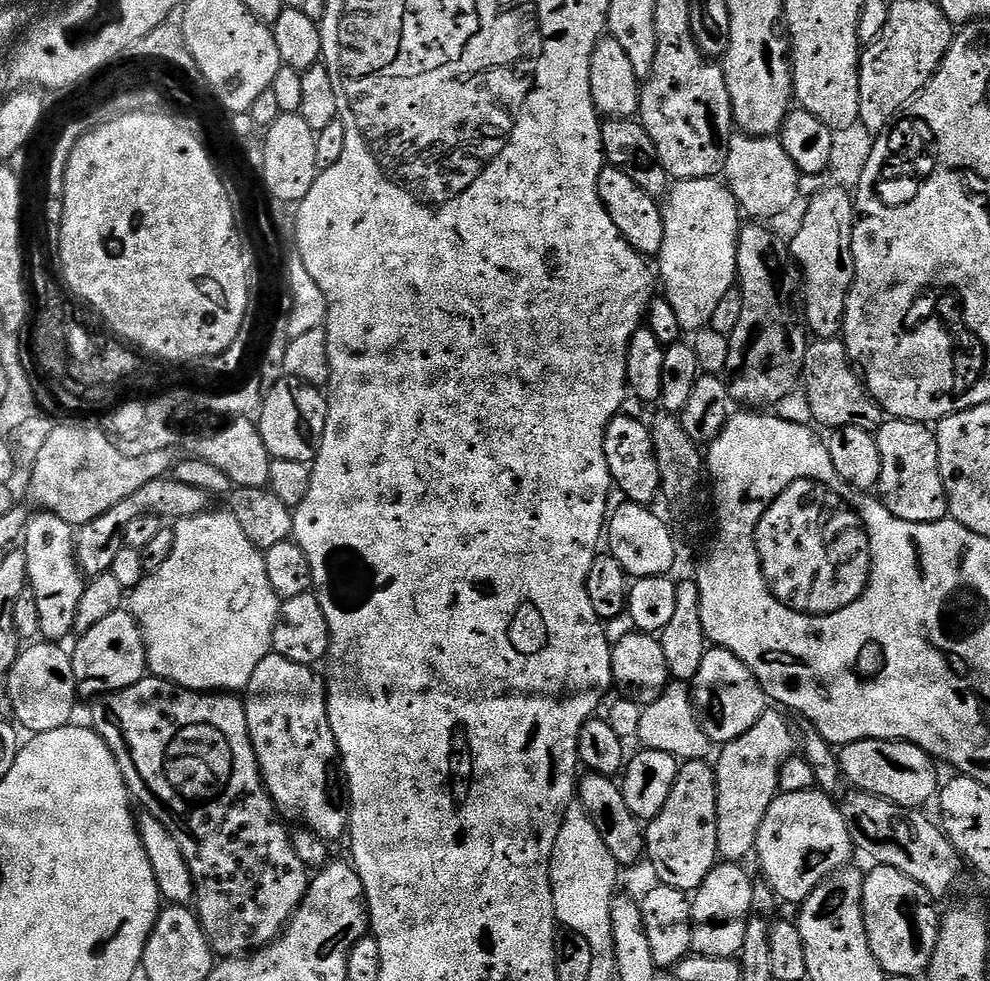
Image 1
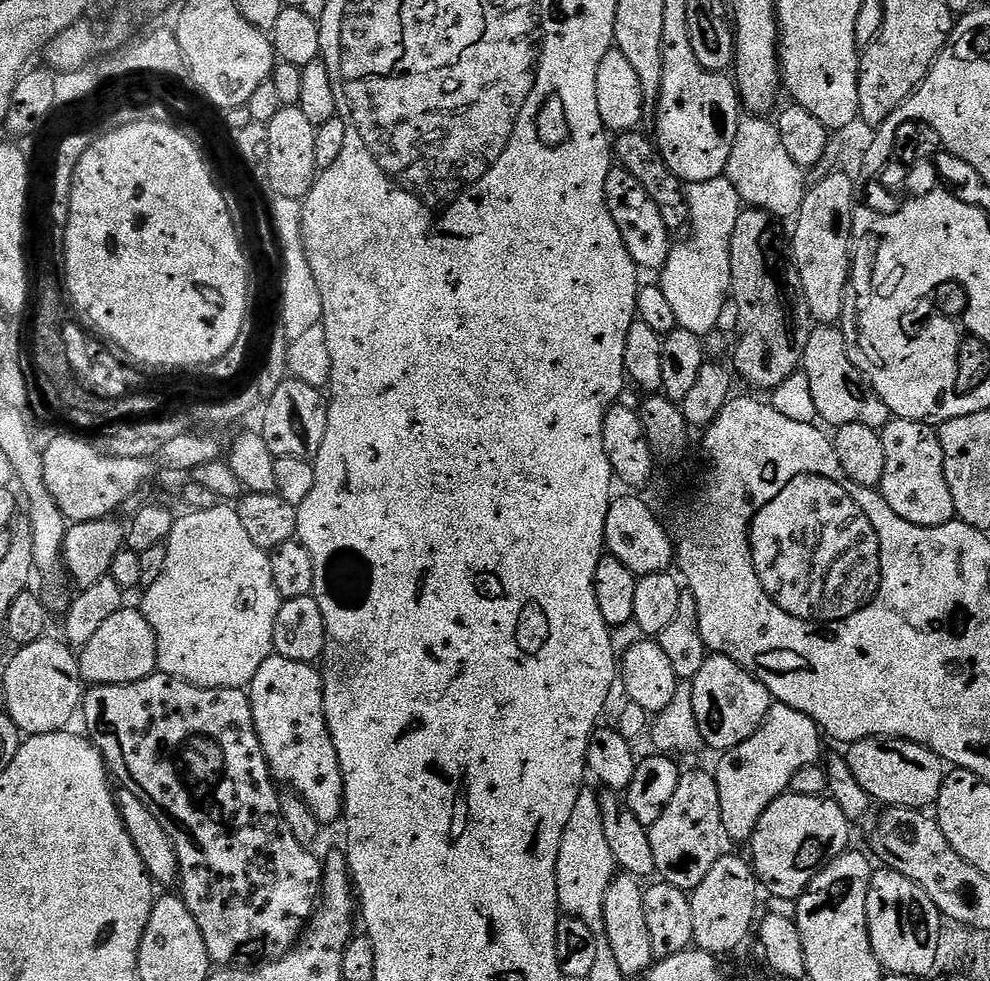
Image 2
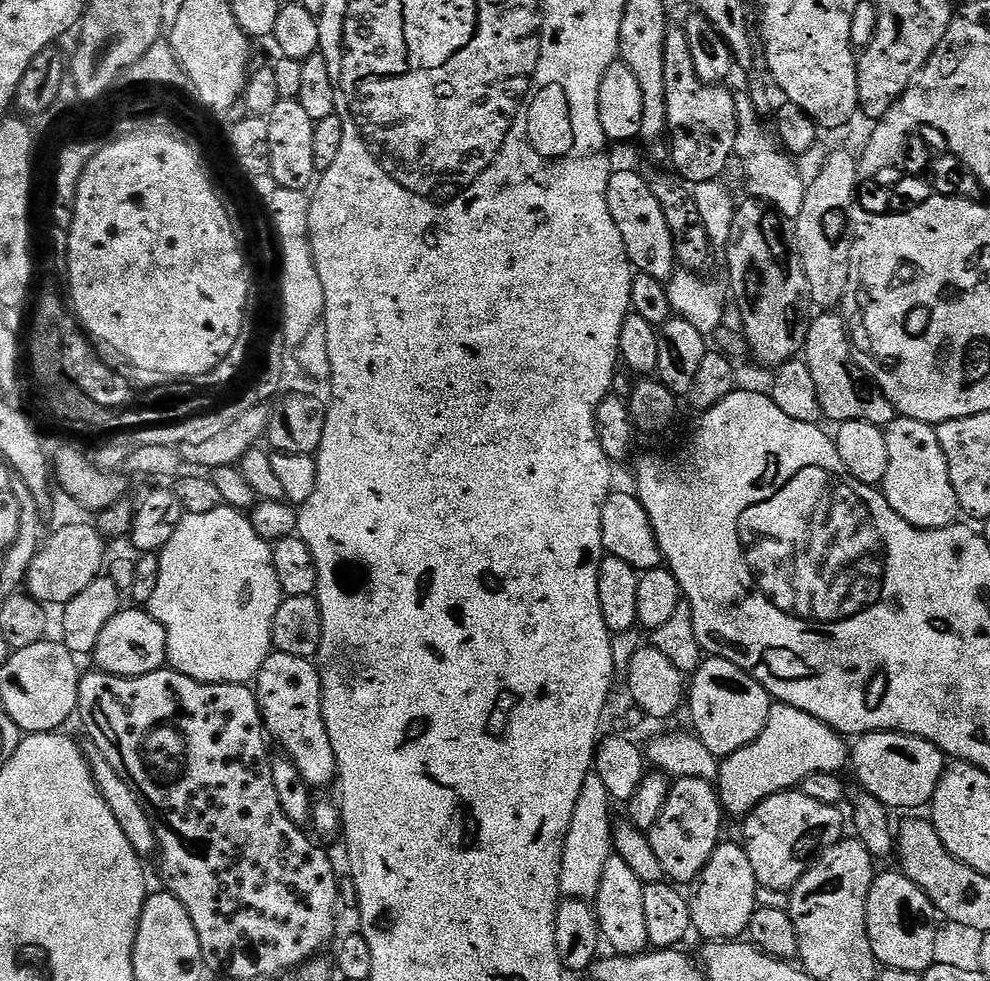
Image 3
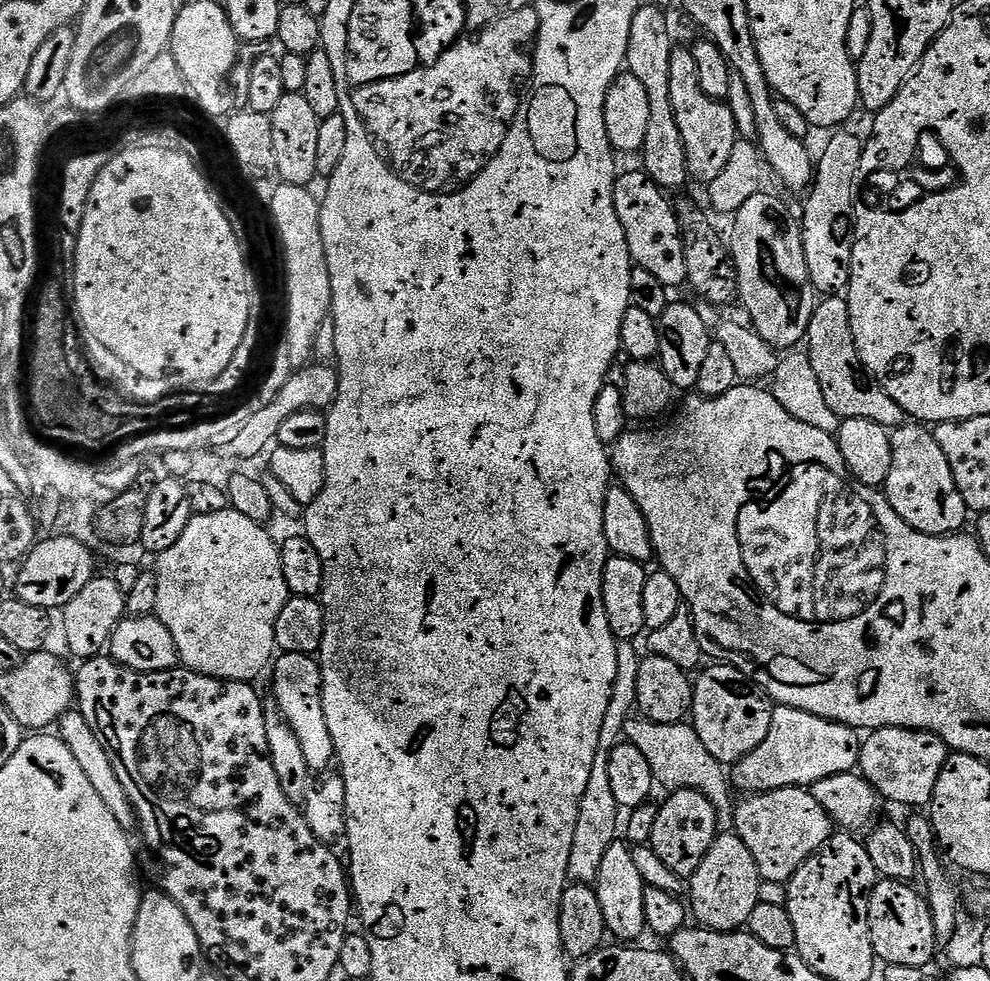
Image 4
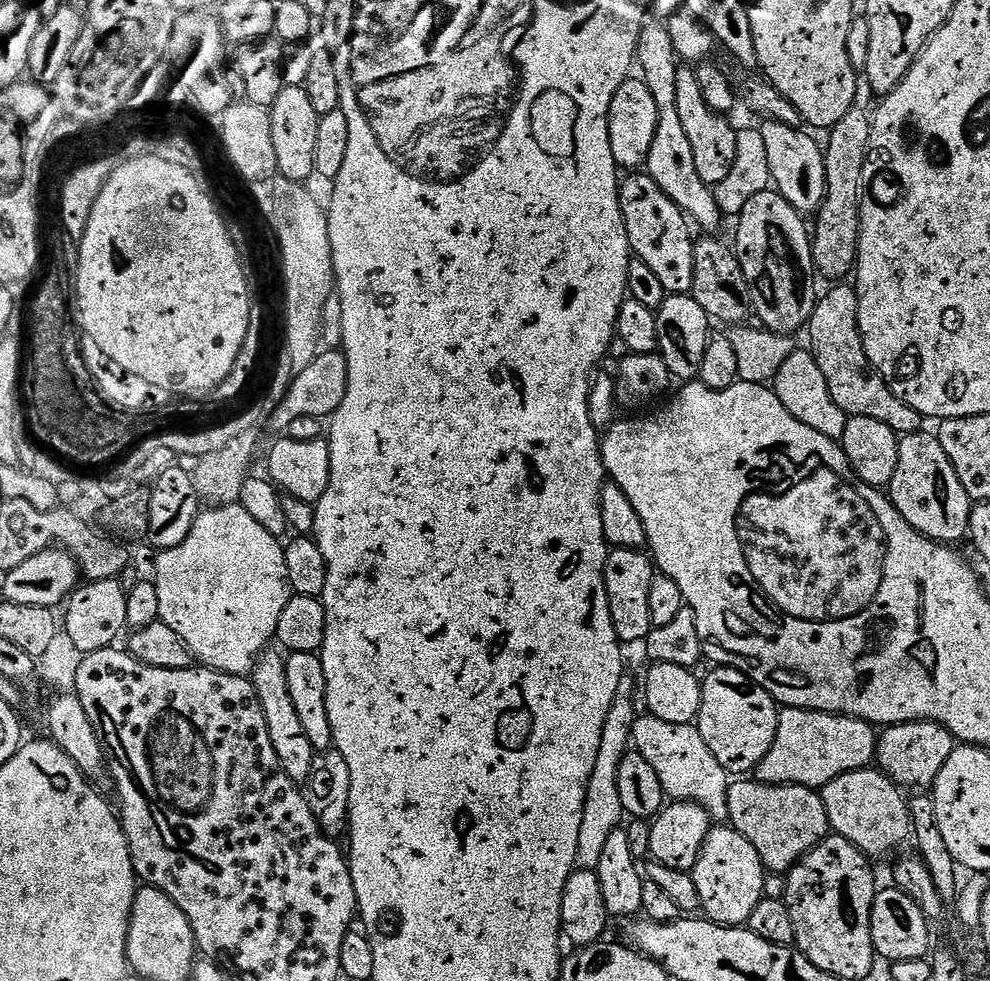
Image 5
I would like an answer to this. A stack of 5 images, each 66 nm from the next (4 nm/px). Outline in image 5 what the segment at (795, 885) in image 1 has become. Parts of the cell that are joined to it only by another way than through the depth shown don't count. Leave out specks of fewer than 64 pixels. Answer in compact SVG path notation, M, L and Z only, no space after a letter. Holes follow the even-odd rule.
M740 778L728 785L728 824L737 828L758 850L769 873L787 874L811 848L817 848L829 835L828 815L823 795L801 784L762 784Z

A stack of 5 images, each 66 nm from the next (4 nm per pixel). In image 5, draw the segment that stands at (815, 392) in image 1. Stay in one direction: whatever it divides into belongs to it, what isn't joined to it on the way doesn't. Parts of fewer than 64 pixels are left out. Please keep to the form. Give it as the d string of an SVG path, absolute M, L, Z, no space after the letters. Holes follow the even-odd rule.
M840 282L828 293L821 295L816 302L814 314L808 320L806 335L812 339L810 351L822 375L826 378L830 397L847 417L861 416L874 418L877 422L886 422L890 430L900 436L909 436L921 431L922 417L918 410L906 406L902 398L898 398L888 389L888 383L876 372L866 358L864 338L858 326L858 298L855 287Z

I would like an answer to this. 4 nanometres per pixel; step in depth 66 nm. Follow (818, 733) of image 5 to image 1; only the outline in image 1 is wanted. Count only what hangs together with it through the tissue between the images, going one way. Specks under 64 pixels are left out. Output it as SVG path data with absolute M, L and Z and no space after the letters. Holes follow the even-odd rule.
M769 710L742 734L719 749L714 760L716 793L718 794L719 859L724 862L744 862L756 851L758 830L766 810L776 801L780 792L780 767L798 752L798 732L780 710Z

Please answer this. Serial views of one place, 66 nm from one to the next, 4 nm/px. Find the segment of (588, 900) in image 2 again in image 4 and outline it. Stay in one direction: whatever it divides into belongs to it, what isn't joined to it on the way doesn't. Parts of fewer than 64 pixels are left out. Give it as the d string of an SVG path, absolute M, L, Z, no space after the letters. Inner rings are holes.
M607 755L594 758L594 770L590 770L590 783L586 785L586 794L582 794L582 802L578 810L578 822L574 830L574 847L570 850L569 877L577 884L592 884L598 874L598 866L602 866L602 858L606 850L618 838L616 827L622 824L622 809L614 802L614 793L610 787L610 770Z

